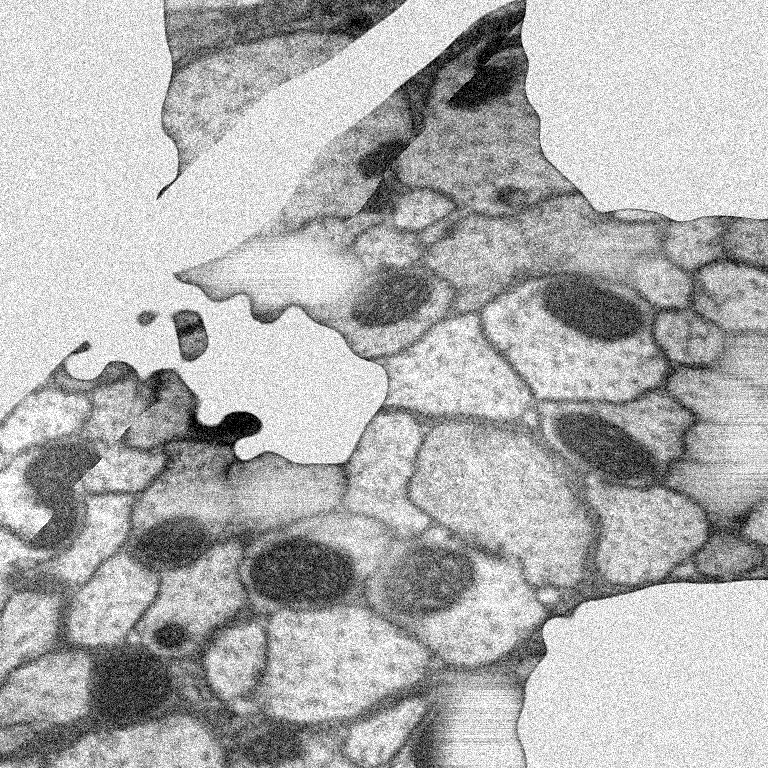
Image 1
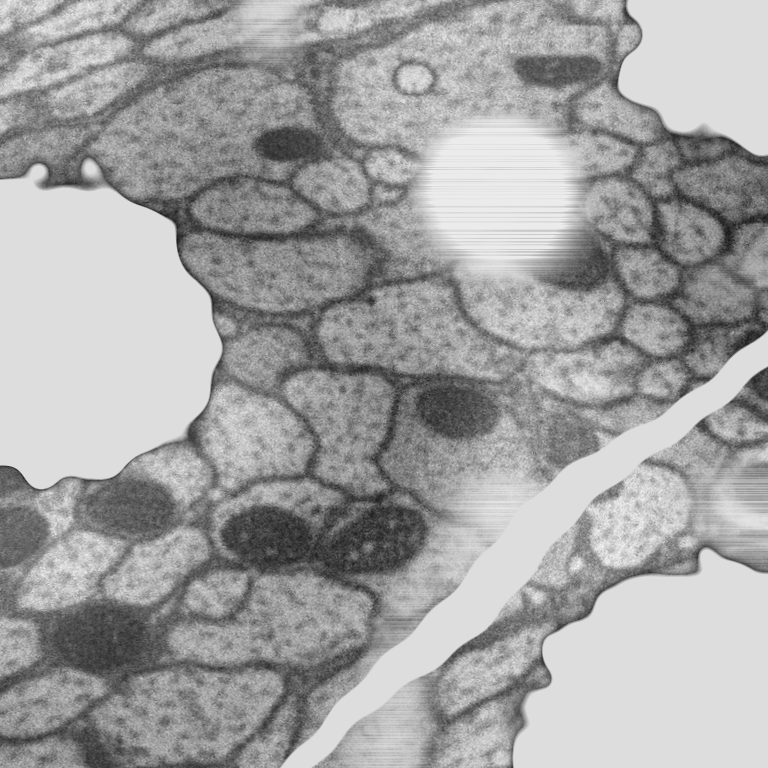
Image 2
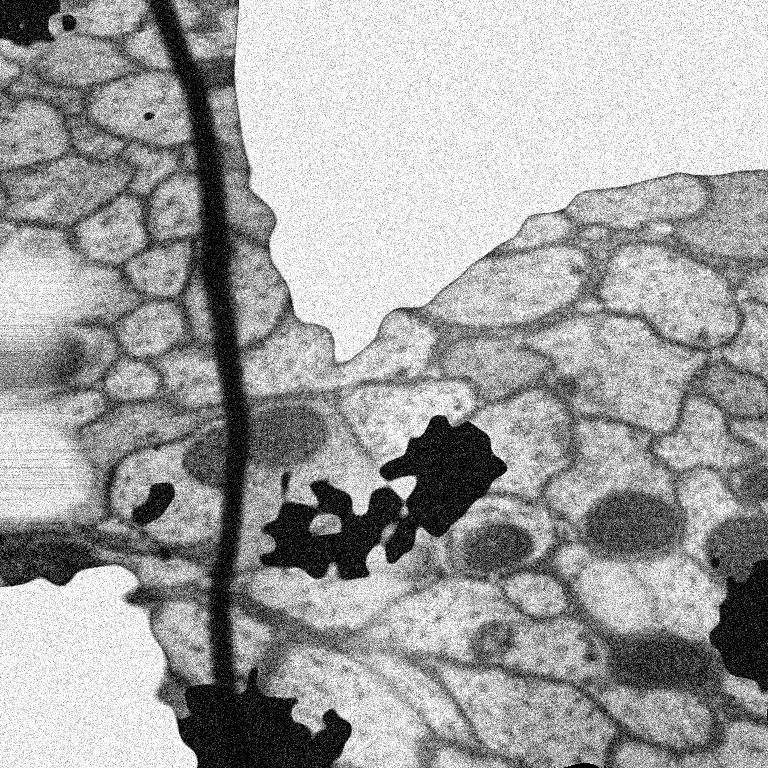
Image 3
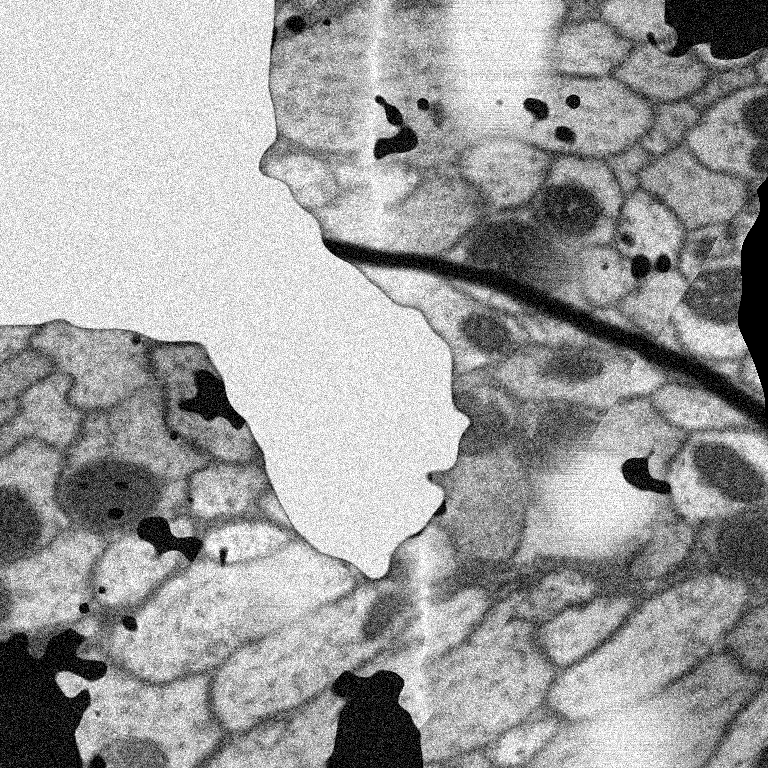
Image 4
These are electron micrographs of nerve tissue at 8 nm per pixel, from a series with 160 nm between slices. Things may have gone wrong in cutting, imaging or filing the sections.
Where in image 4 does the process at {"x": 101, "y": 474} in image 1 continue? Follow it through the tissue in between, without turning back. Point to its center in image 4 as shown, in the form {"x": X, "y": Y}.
{"x": 42, "y": 412}

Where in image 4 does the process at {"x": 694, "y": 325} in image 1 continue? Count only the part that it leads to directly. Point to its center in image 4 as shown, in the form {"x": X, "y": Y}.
{"x": 605, "y": 278}

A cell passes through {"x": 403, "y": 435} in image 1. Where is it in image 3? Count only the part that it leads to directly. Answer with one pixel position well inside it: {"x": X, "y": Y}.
{"x": 403, "y": 426}

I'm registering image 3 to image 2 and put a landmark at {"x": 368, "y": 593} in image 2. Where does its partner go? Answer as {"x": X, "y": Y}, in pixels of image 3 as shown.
{"x": 375, "y": 607}

